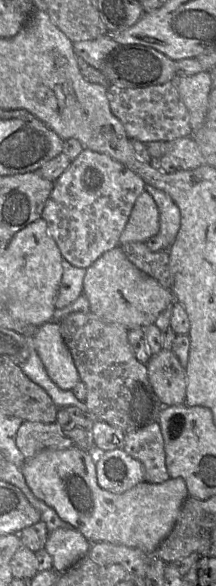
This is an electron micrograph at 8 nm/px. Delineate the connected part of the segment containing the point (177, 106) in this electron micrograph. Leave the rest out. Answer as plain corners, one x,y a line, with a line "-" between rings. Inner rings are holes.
172,82
145,88
109,85
106,95
112,114
122,123
128,138
143,143
171,141
191,136
189,112

